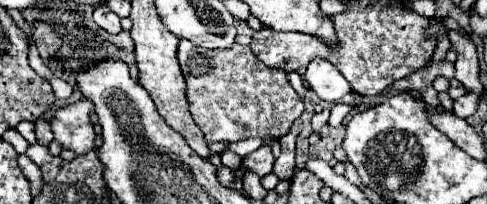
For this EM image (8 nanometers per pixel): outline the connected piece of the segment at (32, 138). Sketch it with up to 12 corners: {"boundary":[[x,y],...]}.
{"boundary":[[20,122],[16,129],[28,144],[36,143],[35,125]]}

